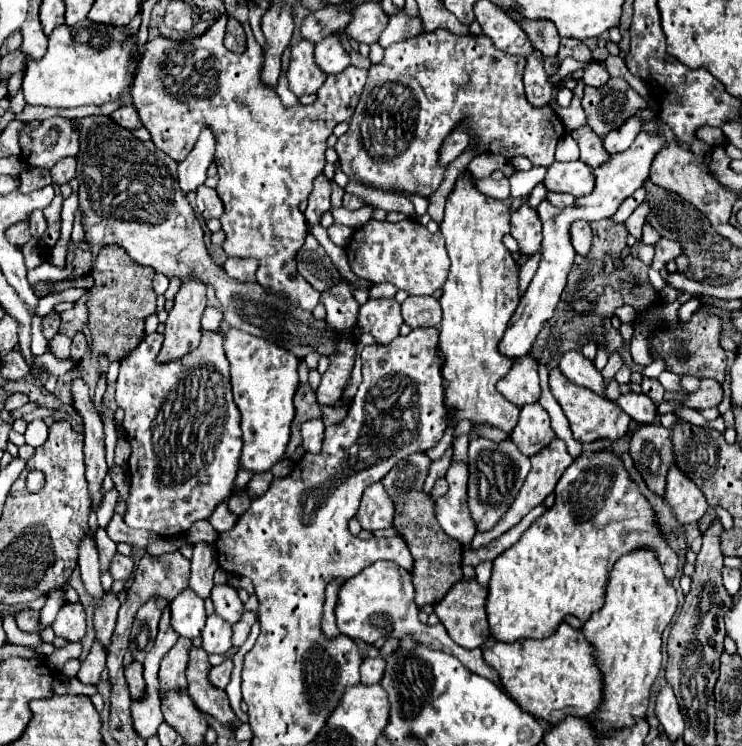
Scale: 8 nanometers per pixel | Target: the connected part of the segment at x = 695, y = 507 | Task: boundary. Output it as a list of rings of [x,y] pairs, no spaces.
[[[672,465],[672,469],[668,471],[668,485],[664,497],[680,525],[696,523],[708,509],[708,503],[704,501],[700,489],[696,489],[696,485],[692,485],[692,481],[688,481],[688,477],[684,477],[676,469],[676,465]]]

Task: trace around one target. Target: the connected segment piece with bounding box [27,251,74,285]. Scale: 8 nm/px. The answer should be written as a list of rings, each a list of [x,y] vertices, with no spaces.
[[[73,251],[68,255],[67,266],[59,273],[57,267],[51,266],[49,262],[45,262],[42,265],[28,270],[27,279],[31,285],[34,285],[40,281],[51,280],[61,281],[67,279],[72,274],[74,267],[72,265]]]

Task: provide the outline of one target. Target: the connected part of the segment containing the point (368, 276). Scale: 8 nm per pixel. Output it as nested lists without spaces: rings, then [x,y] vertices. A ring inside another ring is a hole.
[[[371,219],[354,231],[352,241],[346,249],[350,269],[370,283],[392,283],[396,289],[408,291],[408,295],[432,295],[440,289],[448,277],[448,253],[444,247],[442,233],[430,233],[426,227],[413,219],[398,223]]]

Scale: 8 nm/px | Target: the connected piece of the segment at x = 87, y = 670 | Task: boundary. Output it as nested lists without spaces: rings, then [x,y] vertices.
[[[94,639],[92,647],[90,647],[90,653],[82,661],[82,667],[78,671],[78,679],[82,683],[96,685],[100,681],[100,673],[102,673],[104,665],[106,665],[106,649],[104,649],[104,645],[98,639]]]

